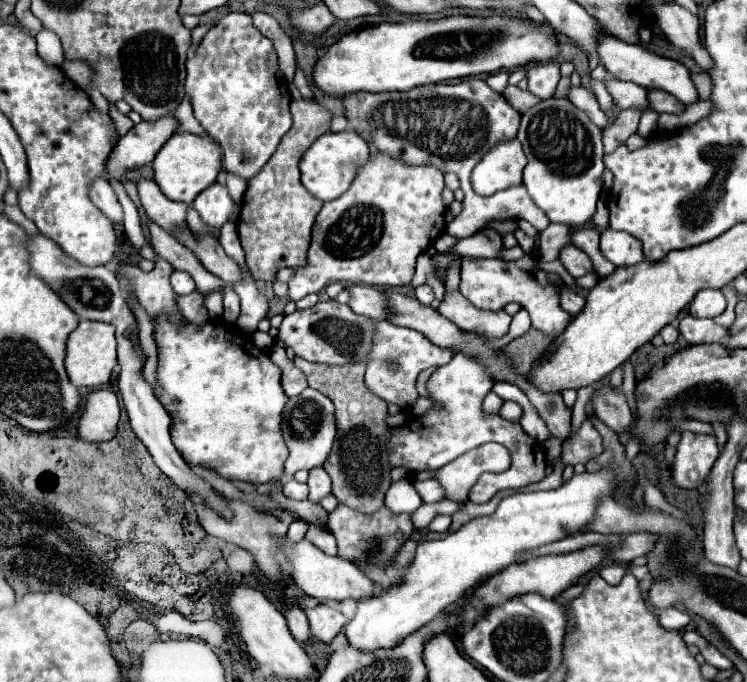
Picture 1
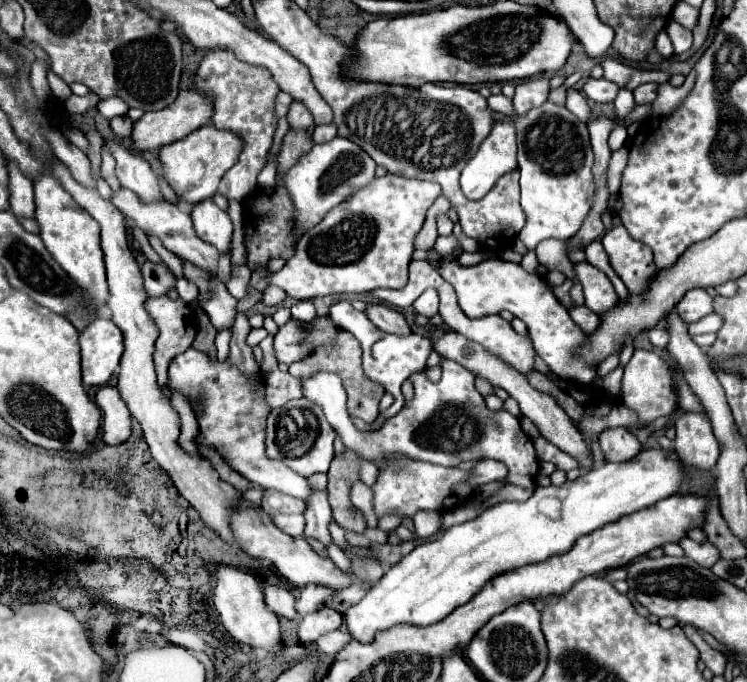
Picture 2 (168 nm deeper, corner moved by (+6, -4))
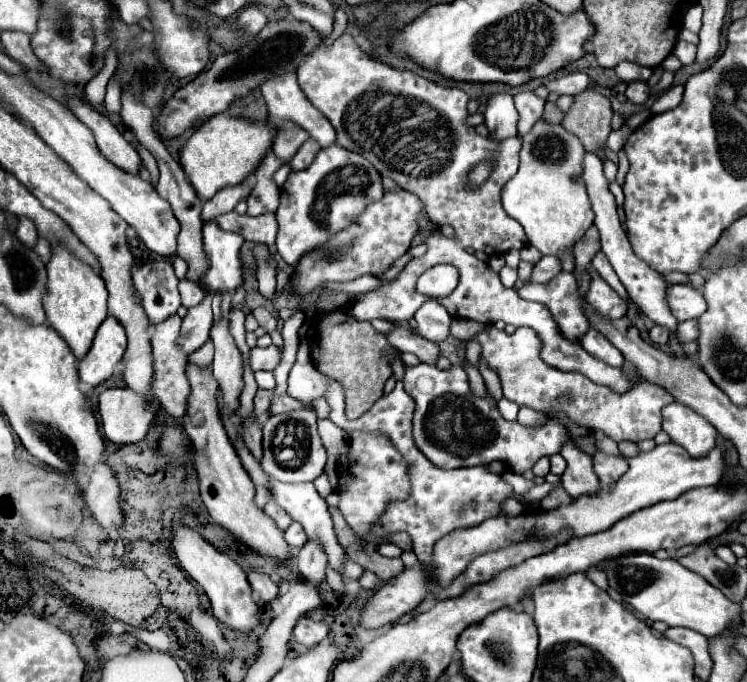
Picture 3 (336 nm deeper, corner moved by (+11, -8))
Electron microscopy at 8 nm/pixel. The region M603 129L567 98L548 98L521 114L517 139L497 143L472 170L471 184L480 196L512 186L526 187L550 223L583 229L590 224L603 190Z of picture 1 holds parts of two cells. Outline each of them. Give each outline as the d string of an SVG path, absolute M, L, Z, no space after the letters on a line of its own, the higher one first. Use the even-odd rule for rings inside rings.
M548 98L541 100L536 106L521 114L517 140L527 159L523 170L523 181L528 195L536 203L543 214L548 216L550 223L569 226L569 229L583 229L590 224L596 211L596 203L603 190L602 173L605 165L605 150L602 144L603 129L598 128L590 117L576 108L567 98Z
M517 139L497 143L472 170L471 184L480 196L492 196L500 190L522 186L527 159Z

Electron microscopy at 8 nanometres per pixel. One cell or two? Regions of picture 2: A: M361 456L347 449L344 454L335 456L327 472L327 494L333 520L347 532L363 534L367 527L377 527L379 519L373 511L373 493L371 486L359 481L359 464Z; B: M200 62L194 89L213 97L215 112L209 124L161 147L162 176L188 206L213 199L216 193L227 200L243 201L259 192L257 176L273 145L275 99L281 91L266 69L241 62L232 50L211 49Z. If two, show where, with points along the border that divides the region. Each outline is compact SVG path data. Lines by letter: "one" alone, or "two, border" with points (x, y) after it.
A: two, border (358, 481), (356, 480), (349, 487), (349, 500), (364, 516), (367, 526)
B: two, border (210, 123), (235, 132), (243, 141), (235, 163), (218, 183), (218, 192)

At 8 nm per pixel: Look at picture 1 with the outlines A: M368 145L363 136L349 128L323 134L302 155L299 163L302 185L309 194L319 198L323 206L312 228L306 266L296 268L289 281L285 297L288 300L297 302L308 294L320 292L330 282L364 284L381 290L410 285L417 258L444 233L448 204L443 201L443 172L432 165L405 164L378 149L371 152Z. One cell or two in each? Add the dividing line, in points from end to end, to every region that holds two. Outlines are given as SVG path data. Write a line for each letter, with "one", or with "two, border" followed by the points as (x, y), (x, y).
A: two, border (370, 150), (366, 161), (356, 171), (347, 189), (338, 197), (322, 202)

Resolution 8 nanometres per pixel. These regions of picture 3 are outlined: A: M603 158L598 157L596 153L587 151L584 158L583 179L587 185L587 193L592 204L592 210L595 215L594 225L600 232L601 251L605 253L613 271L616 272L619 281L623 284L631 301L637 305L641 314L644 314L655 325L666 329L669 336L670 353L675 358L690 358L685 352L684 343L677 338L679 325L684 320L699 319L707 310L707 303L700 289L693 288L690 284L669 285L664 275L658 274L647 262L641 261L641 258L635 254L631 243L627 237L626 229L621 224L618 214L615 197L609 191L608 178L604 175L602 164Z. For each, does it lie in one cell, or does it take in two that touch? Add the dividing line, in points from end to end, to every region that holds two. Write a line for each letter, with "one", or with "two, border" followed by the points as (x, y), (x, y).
A: two, border (670, 285), (667, 290), (667, 303), (672, 315), (679, 323)

